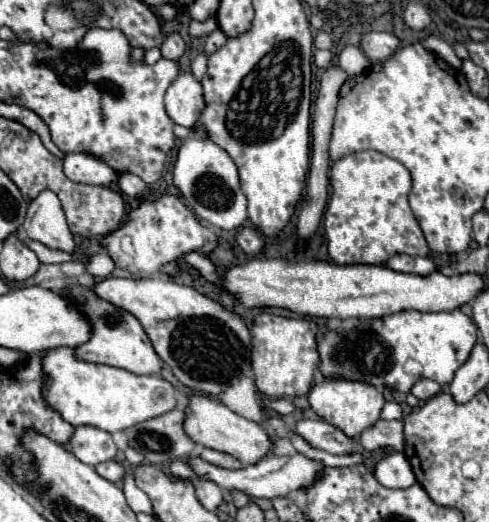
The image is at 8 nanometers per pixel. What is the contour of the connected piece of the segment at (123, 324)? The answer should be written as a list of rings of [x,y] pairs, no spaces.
[[[72,286],[70,294],[78,300],[80,310],[92,322],[92,338],[86,344],[76,348],[76,356],[80,360],[124,368],[132,374],[160,374],[162,372],[162,368],[164,368],[162,358],[152,348],[150,338],[144,332],[142,324],[130,312],[118,310],[116,306],[108,304],[106,300],[100,300],[90,288],[84,288],[84,286]]]

